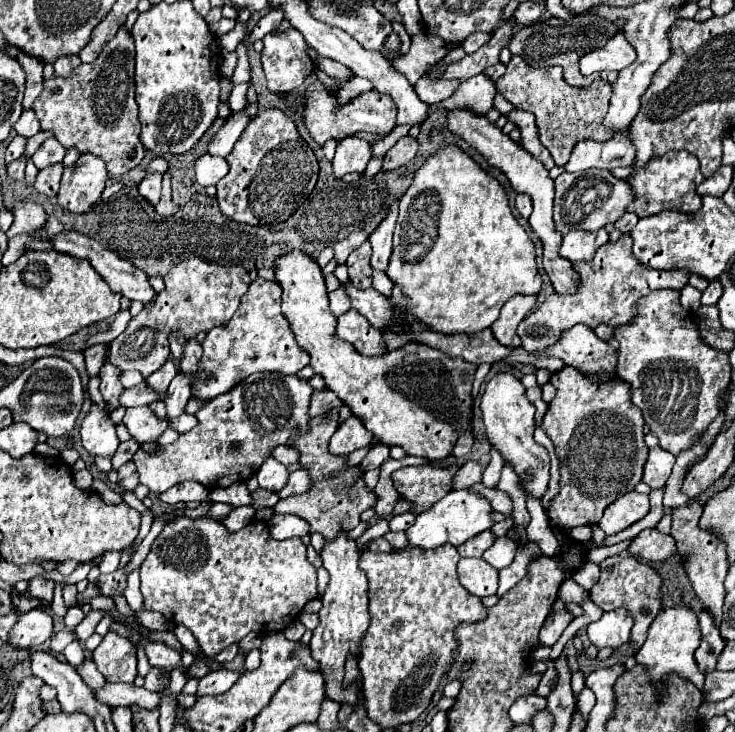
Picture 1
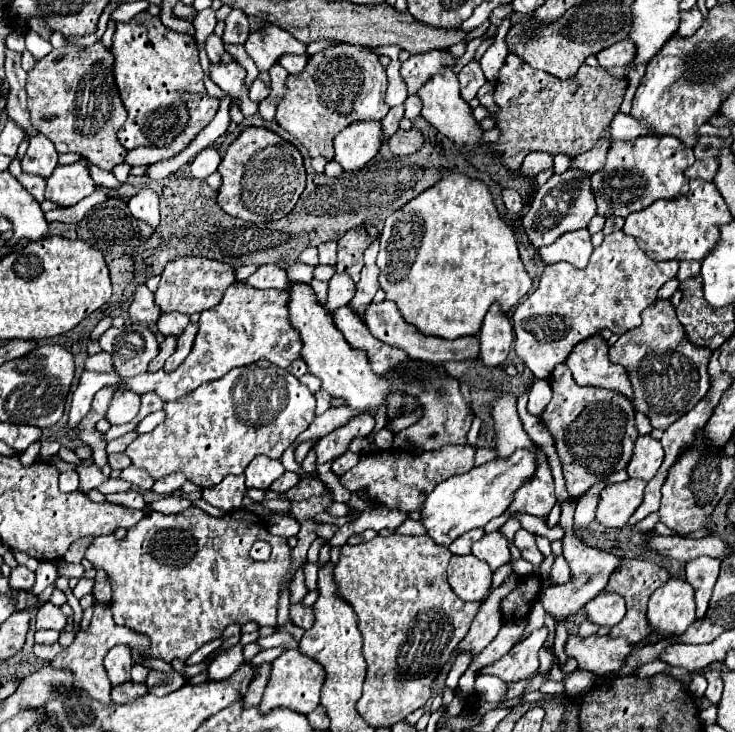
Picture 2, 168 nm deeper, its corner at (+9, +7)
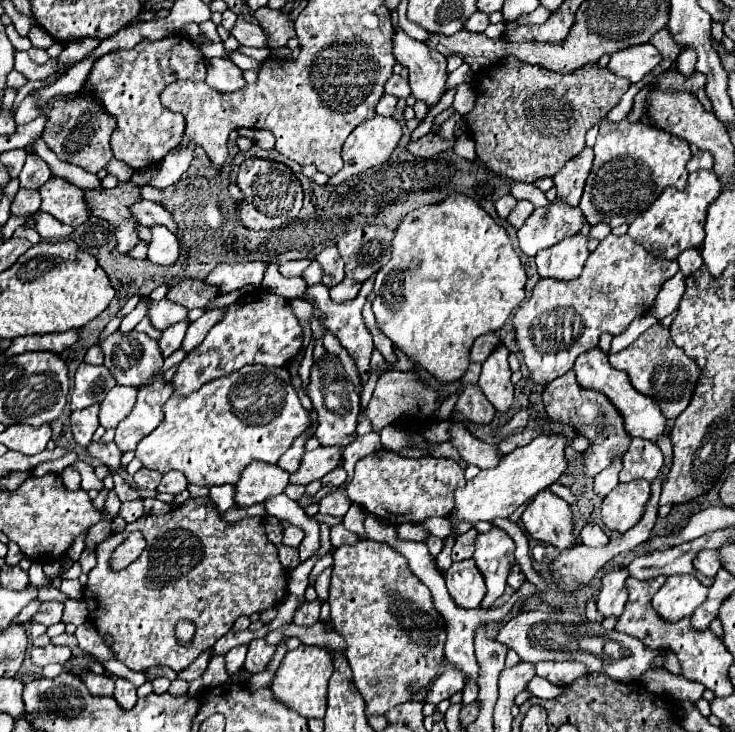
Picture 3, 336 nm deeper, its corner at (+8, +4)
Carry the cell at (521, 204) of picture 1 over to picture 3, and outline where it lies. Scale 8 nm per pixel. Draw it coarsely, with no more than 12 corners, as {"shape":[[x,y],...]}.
{"shape":[[512,195],[496,201],[498,215],[506,219],[516,207]]}

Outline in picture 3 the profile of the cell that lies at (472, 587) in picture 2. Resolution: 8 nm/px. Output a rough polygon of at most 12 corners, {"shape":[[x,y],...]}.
{"shape":[[474,559],[452,563],[446,571],[450,597],[474,609],[486,595]]}

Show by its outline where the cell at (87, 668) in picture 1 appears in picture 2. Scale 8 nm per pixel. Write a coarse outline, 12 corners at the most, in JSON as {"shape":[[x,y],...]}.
{"shape":[[58,642],[50,645],[35,643],[37,657],[49,662],[63,648]]}

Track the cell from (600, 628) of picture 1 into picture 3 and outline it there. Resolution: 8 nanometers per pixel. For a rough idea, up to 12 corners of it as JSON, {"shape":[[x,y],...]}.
{"shape":[[616,567],[602,577],[598,611],[620,617],[628,599],[628,573]]}

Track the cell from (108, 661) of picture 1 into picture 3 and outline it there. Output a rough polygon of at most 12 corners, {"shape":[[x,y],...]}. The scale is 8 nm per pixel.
{"shape":[[118,677],[114,699],[132,709],[138,701],[136,687]]}

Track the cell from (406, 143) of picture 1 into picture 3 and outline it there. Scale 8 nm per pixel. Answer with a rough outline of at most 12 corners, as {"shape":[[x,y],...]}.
{"shape":[[434,135],[410,141],[408,151],[428,159],[454,145],[454,139]]}

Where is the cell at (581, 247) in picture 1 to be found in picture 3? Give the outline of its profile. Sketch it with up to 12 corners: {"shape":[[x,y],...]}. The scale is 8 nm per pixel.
{"shape":[[578,233],[534,261],[540,277],[568,281],[582,273],[588,239]]}

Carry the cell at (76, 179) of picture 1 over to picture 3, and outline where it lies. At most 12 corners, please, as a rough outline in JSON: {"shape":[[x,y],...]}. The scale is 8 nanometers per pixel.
{"shape":[[64,177],[40,189],[40,211],[72,227],[88,219],[82,189]]}

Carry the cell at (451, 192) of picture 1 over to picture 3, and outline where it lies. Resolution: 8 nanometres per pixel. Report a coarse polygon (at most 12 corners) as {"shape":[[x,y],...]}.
{"shape":[[454,193],[400,221],[380,331],[440,381],[524,301],[506,229]]}

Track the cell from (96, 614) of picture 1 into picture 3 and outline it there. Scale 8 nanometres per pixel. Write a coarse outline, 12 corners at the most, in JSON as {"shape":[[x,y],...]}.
{"shape":[[64,645],[32,647],[30,657],[38,667],[64,663],[70,649]]}

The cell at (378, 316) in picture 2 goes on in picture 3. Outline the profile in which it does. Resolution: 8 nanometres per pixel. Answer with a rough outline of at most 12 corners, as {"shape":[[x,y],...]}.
{"shape":[[496,333],[478,337],[470,349],[470,363],[482,363],[500,345]]}

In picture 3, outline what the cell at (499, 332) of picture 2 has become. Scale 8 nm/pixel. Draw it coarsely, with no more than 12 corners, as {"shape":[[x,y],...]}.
{"shape":[[498,345],[482,363],[478,387],[506,411],[512,405],[508,349]]}

